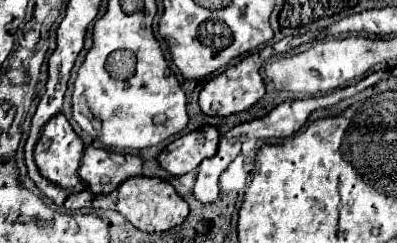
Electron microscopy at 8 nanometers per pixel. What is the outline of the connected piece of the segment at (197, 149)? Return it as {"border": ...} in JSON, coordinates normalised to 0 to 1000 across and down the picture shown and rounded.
{"border":[[[514,519],[494,543],[463,551],[428,584],[403,642],[393,650],[403,691],[428,708],[433,724],[458,724],[484,708],[514,650],[544,634],[549,601],[549,535],[539,519]]]}

